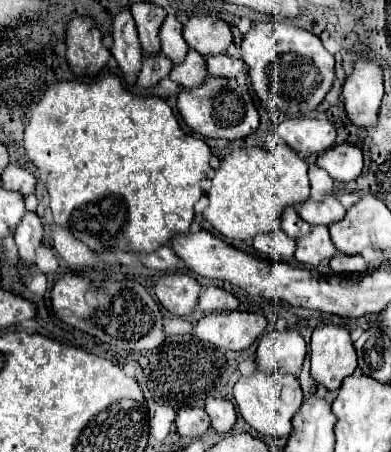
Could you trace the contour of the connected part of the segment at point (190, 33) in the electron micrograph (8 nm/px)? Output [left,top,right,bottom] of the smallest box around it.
[183,17,233,55]

